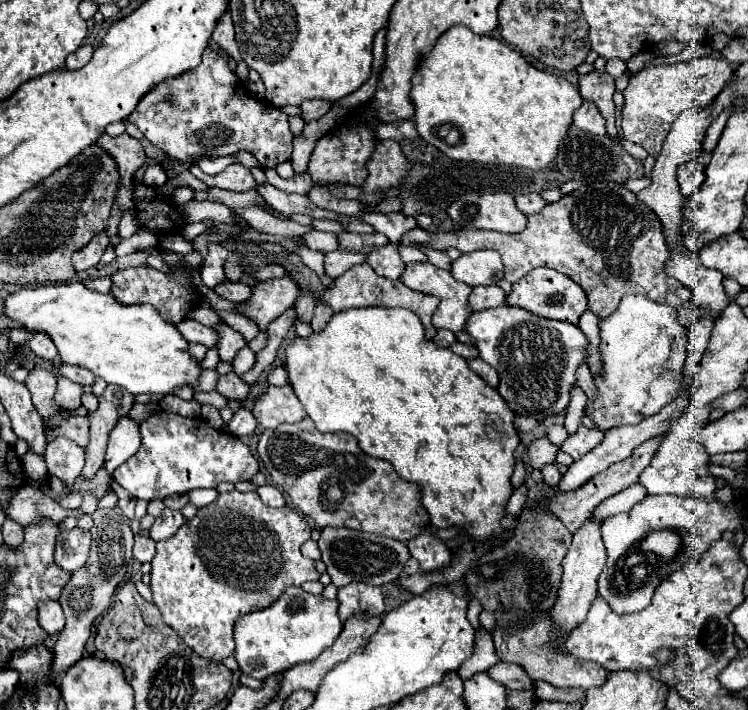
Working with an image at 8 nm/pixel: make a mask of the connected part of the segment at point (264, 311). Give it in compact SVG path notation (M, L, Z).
M290 276L264 280L252 288L250 300L240 304L238 310L250 320L254 320L260 326L260 330L266 330L272 320L276 320L296 302L298 294L300 286Z

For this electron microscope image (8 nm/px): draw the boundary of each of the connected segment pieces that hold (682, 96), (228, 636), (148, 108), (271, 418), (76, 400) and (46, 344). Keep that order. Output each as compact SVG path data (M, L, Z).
M704 56L678 64L650 64L638 74L632 74L628 88L624 90L622 108L622 136L642 146L650 156L658 156L668 136L668 128L688 108L708 108L712 100L724 90L724 84L732 80L732 66L724 58Z
M232 490L232 492L226 492L226 494L220 494L212 504L200 508L196 512L196 516L188 522L184 522L180 526L180 530L168 538L168 540L162 540L156 544L156 556L152 558L152 582L150 582L150 588L152 588L152 594L154 594L154 604L160 608L162 612L162 620L174 630L180 634L180 638L196 652L200 654L202 658L206 660L214 660L214 662L220 662L228 656L232 656L234 652L234 624L238 618L250 614L250 612L256 612L256 610L262 610L266 606L270 606L274 600L278 600L278 596L286 590L286 586L302 586L304 582L308 580L318 580L320 578L320 572L316 570L314 566L314 560L310 558L304 558L302 552L300 552L300 546L310 540L310 524L298 514L294 512L290 506L284 506L284 508L270 508L266 506L260 496L256 496L256 492L238 492L238 490Z
M206 48L202 64L196 70L190 70L178 78L166 80L152 88L152 92L148 92L140 100L136 110L128 116L128 122L134 124L144 134L146 140L150 140L154 146L158 146L170 158L182 164L196 164L198 158L204 156L218 158L234 154L238 150L248 150L258 158L262 168L274 168L276 164L290 160L292 154L294 136L288 128L288 116L280 108L272 108L272 104L268 102L256 100L250 94L246 96L246 92L238 84L238 78L230 72L226 60L220 54L212 52L210 48Z
M270 386L266 394L262 394L252 410L254 418L264 428L276 428L282 422L300 422L304 416L304 408L296 394L292 394L292 386Z
M58 378L58 390L56 390L56 402L66 410L76 410L82 406L80 398L84 394L84 388L76 382L70 382L68 378Z
M36 332L36 334L32 336L32 340L28 342L28 346L30 346L30 350L32 350L36 356L40 356L40 358L44 358L44 360L50 360L50 362L56 362L56 360L58 360L56 346L54 346L52 340L48 340L48 336L44 336L42 332Z

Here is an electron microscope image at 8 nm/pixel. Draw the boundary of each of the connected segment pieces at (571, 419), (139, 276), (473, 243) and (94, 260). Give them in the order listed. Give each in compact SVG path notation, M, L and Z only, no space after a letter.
M576 386L572 390L572 400L570 400L570 406L566 410L566 420L564 420L564 426L570 434L576 432L576 428L580 426L580 420L582 416L586 416L586 404L588 404L588 398L584 396L584 392Z
M192 250L190 254L184 256L184 266L170 266L170 274L156 270L156 268L150 268L150 266L118 270L116 274L112 274L110 292L120 304L128 304L128 306L130 304L152 304L166 322L178 324L188 316L194 302L198 306L204 298L202 292L194 286L192 272L188 270L188 268L200 268L200 266L202 266L202 256L196 250Z
M594 182L562 196L558 202L546 204L538 214L528 216L528 226L520 234L502 234L492 230L458 230L430 234L414 228L400 238L400 246L420 246L446 252L448 248L464 252L492 248L504 260L504 278L514 284L538 266L554 268L570 276L588 296L588 310L598 318L610 316L622 296L644 294L654 302L682 308L690 298L690 290L664 274L664 262L670 252L664 242L662 224L636 200L636 196L616 182Z
M106 230L100 232L100 234L96 234L86 248L74 252L72 264L76 266L76 270L78 272L84 272L84 270L96 266L100 262L100 258L102 258L102 254L104 254L104 250L106 250L108 244L110 244L110 238L108 238L108 232Z

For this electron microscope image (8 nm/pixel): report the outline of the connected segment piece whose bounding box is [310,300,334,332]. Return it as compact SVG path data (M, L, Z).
M316 300L316 310L314 310L314 318L312 318L312 322L310 322L310 326L312 326L312 330L314 332L322 332L322 328L326 328L326 324L328 324L328 320L332 318L332 310L328 308L328 306L324 306L324 304L318 304L320 300Z

